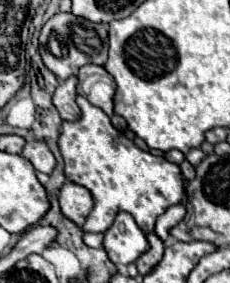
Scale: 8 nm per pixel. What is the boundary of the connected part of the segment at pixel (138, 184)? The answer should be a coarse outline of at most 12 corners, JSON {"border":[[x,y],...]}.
{"border":[[86,97],[62,123],[66,177],[96,205],[82,229],[116,213],[152,233],[184,199],[180,167],[138,149]]}

